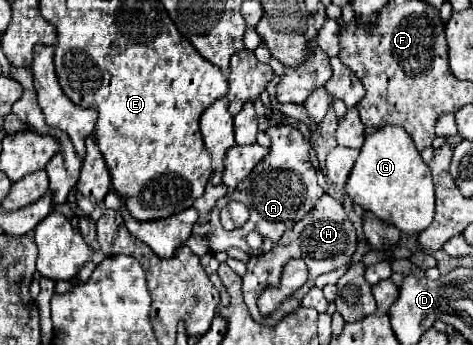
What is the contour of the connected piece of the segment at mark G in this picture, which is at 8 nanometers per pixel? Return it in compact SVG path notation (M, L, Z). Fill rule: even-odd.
M383 126L365 138L345 192L365 212L375 214L403 234L419 234L433 222L435 196L431 170L423 162L415 144L411 144L411 136L399 126Z

